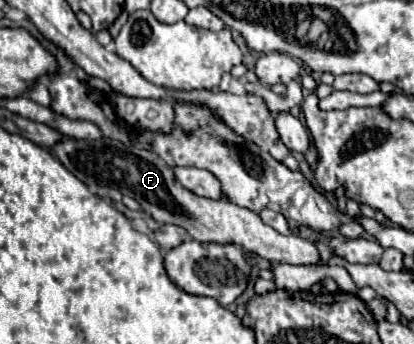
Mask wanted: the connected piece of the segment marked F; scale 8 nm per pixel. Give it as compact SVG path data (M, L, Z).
M63 136L53 146L55 156L61 160L61 164L75 174L81 182L87 186L99 184L99 186L115 186L123 196L135 198L143 212L147 212L153 220L159 224L177 224L183 226L191 238L199 242L219 242L227 244L233 242L247 252L253 252L261 258L267 258L271 262L287 262L287 264L321 264L319 252L315 244L301 236L283 236L271 226L263 224L261 216L249 208L241 208L227 198L221 200L209 200L193 194L191 190L183 188L173 168L165 164L161 156L149 150L141 150L135 146L127 146L119 140L101 138L101 140L77 140L71 136Z

